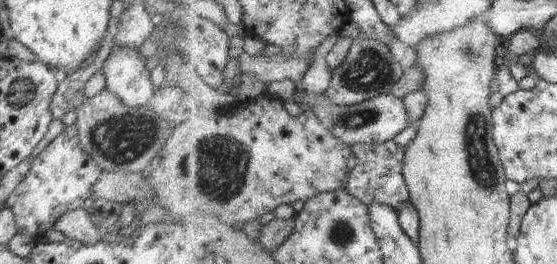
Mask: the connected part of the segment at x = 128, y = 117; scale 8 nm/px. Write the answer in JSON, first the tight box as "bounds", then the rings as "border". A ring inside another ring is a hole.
{"bounds":[76,88,173,173],"border":[[[106,88],[97,96],[87,99],[76,109],[76,132],[80,148],[93,158],[103,172],[141,173],[165,147],[171,137],[173,125],[159,119],[150,106],[137,109],[125,107]]]}

